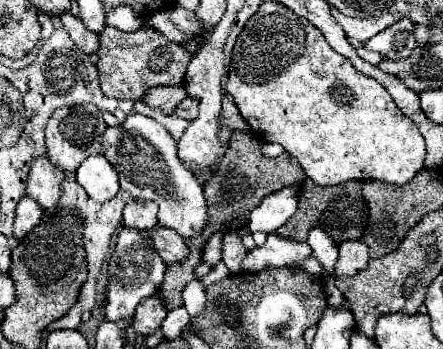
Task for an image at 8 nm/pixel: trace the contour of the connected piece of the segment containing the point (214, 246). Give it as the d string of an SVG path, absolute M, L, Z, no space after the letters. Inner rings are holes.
M217 231L213 237L207 241L205 251L203 251L203 261L211 267L215 267L221 261L221 243L223 243L223 233Z

